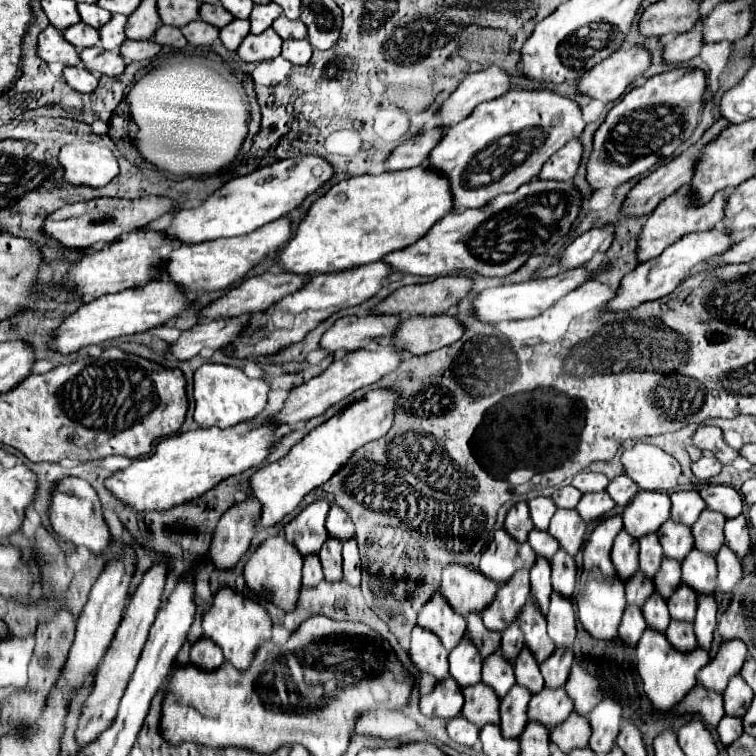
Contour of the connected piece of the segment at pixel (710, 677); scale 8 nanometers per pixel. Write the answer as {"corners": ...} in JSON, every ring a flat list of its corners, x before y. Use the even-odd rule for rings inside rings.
{"corners":[[740,640,722,642,714,658,698,672,698,684,702,684,708,690,722,692,728,684,728,680,740,672,742,664,746,660,746,644]]}

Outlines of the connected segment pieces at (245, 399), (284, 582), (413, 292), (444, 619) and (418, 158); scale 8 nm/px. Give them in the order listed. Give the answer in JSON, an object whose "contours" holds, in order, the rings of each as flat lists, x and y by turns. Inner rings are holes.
{"contours":[[[204,364,194,372,194,422,200,428,230,428,238,422,252,420,266,408,268,390,270,386,264,380,252,380,240,368,224,364]],[[272,536,264,540,244,566,246,586,254,592,266,592,268,600,282,608,284,612,292,612,296,608,296,600,300,594,300,578,302,578,302,554,296,550,296,546,286,542,284,536]],[[444,276,434,282,404,286,384,298,370,312,374,314,416,314,438,316,468,294,472,280,466,276]],[[434,594,418,614,418,626,434,632,446,650,458,646,466,634,466,620,452,610,452,606,440,596]],[[432,128,426,130,410,140,406,140,404,144,400,144,386,160,384,170,386,172,398,172,398,170,408,170,414,166,422,166,428,160,430,150,440,142,440,130]]]}

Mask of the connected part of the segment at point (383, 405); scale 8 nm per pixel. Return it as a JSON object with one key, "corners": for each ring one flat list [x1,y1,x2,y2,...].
{"corners":[[370,390,368,398,354,402,346,410,332,416,328,422,316,426,296,446,292,446,292,450,284,458,266,464,258,472,254,472,250,476,248,498,258,500,262,506,260,524,262,526,278,524,288,512,292,512,302,502,302,498,310,490,326,482,338,468,342,468,354,450,358,450,366,442,382,438,392,428,394,408,396,408,394,390]]}

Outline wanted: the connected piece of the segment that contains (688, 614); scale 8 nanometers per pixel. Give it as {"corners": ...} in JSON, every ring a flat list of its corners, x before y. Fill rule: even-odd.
{"corners":[[682,575,680,582,674,593,668,598,668,610,672,620,682,620,682,622,692,622,696,614,696,592,692,592,684,582]]}

